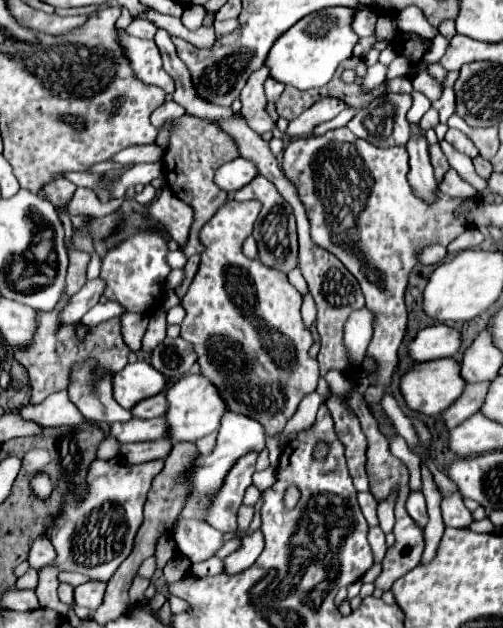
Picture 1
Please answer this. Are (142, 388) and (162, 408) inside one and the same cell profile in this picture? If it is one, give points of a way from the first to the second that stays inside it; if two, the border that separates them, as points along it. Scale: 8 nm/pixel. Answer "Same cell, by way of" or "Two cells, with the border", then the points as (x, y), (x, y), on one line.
Two cells, with the border (130, 410), (141, 403), (142, 400), (166, 391)

